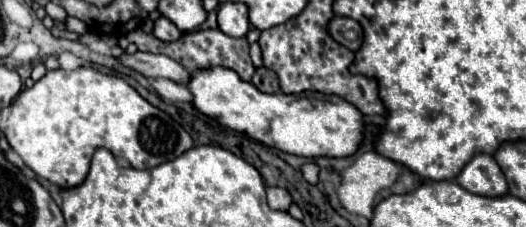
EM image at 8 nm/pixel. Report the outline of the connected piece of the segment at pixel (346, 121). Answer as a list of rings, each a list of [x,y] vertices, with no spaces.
[[[219,66],[193,72],[187,88],[193,94],[193,106],[205,116],[287,154],[345,158],[353,156],[363,142],[363,114],[339,96],[325,100],[317,94],[263,94],[251,82],[243,82],[237,72]]]

